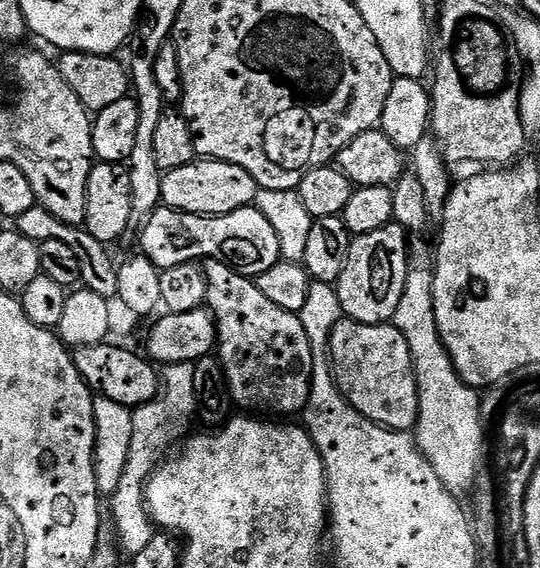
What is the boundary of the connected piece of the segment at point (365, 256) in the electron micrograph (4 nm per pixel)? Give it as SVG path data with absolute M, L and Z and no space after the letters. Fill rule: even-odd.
M391 222L383 229L375 229L375 233L363 233L350 242L349 250L345 253L345 264L335 284L344 318L367 325L388 324L392 320L395 309L399 309L399 297L403 297L403 289L407 285L411 266L409 247L405 244L405 238L407 238L405 228Z

